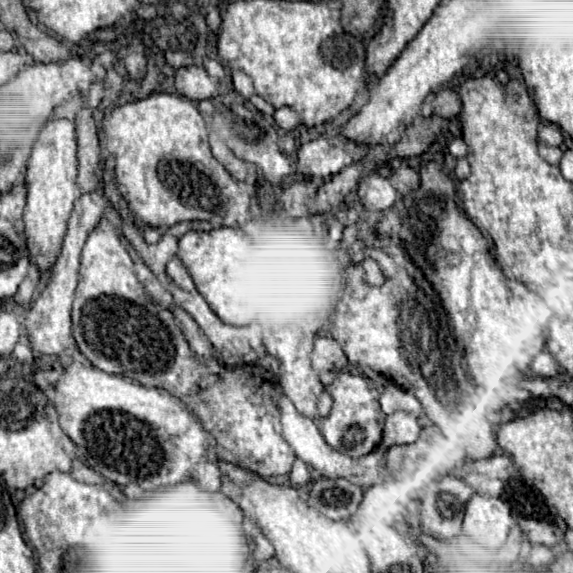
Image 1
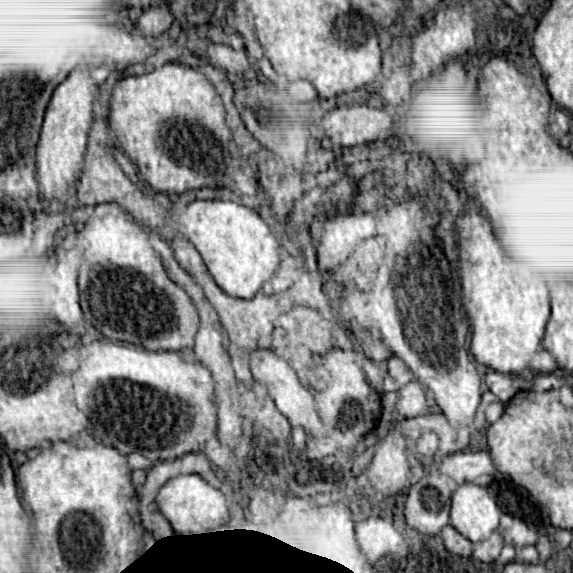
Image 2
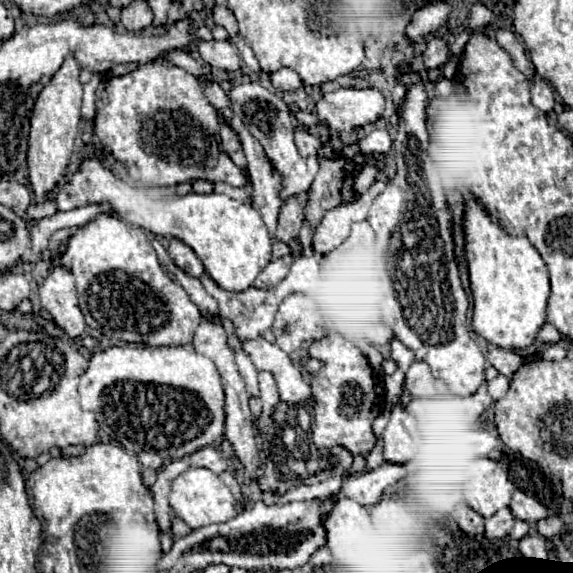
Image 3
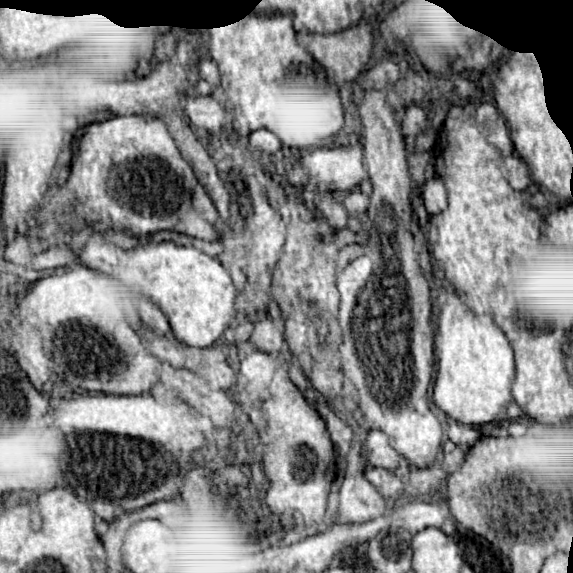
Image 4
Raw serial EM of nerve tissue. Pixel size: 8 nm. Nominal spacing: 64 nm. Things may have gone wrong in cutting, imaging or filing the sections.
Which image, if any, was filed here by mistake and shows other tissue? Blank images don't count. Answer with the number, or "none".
none

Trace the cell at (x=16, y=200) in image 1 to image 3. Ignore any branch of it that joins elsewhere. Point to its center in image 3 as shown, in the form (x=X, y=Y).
(x=11, y=194)

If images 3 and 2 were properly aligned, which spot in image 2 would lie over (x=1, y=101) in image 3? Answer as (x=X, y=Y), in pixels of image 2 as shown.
(x=16, y=93)

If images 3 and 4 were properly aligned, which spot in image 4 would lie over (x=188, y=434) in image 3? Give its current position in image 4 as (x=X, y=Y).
(x=142, y=486)

